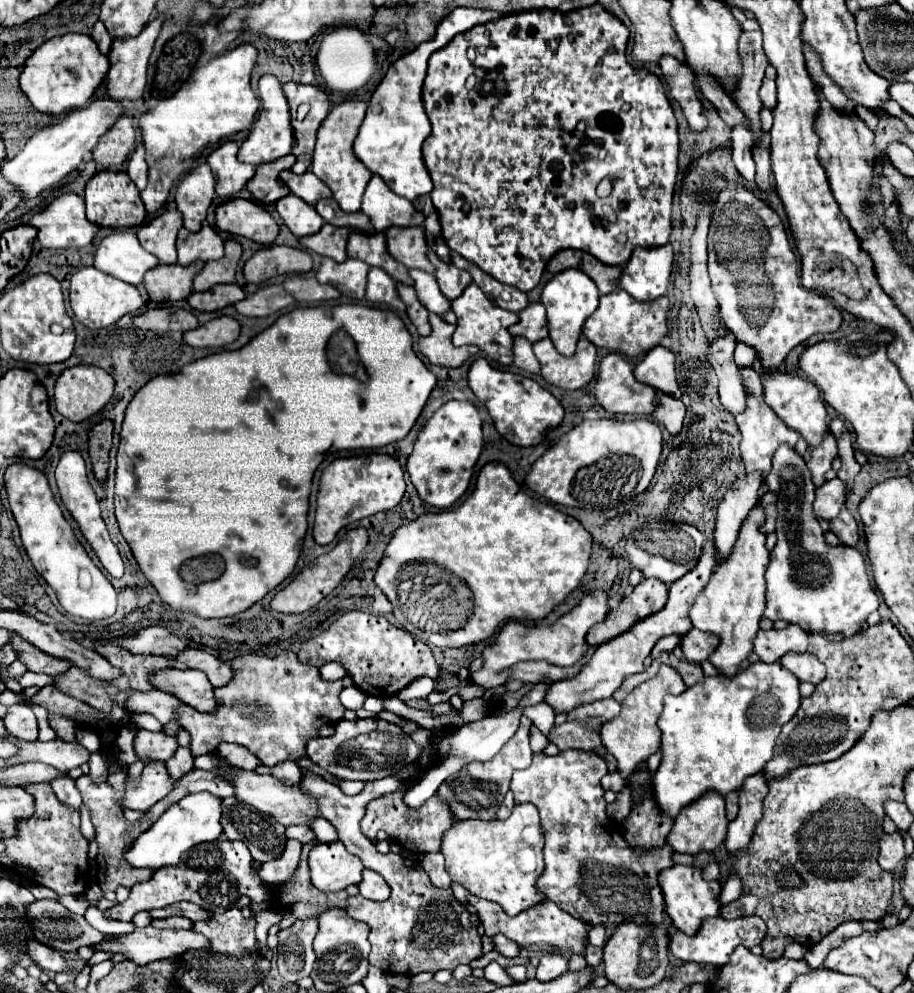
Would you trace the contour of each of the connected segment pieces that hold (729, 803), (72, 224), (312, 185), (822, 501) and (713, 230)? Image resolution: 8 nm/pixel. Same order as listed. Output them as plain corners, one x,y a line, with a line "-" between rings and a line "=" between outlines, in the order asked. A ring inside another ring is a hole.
732,791
730,795
726,795
726,813
728,813
728,819
736,819
738,815
738,791
=
64,193
48,209
34,215
30,225
38,229
38,241
46,249
86,247
92,243
98,225
90,223
84,213
84,199
76,193
=
282,171
280,179
288,185
288,189
294,195
304,199
308,205
316,205
320,199
332,197
332,191
312,171
306,171
302,175
296,175
292,171
=
836,477
818,487
814,513
816,517
822,517
822,519
834,519
844,507
844,503
846,503
846,483
=
726,183
718,193
710,223
710,243
708,243
708,271
712,279
712,291
720,303
720,317
724,325
738,337
738,341
748,343
760,355
760,373
766,369
778,369
792,347
800,345
816,333
834,333
842,325
842,313
830,301
826,301
816,291
806,291
800,281
800,259
790,247
782,219
770,205
758,197
754,191
742,183

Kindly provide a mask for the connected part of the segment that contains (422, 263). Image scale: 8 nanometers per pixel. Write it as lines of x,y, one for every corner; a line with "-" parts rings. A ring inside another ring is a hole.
390,227
384,235
388,241
388,251
394,259
404,263
408,269
434,273
434,267
426,257
424,227

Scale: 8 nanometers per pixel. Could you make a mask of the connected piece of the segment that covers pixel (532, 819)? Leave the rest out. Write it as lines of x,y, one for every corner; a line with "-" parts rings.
522,803
516,805
510,813
508,819
492,819
492,821
482,821
482,819
466,819
458,821
450,831
446,831
444,841
442,841
442,855
446,857
446,871
450,873
452,881
462,883
472,895
488,899
498,903
510,917
518,915
520,911
534,907
544,899
544,895
536,889
536,881
544,871
544,837
540,829
540,819
538,819
538,809
532,803

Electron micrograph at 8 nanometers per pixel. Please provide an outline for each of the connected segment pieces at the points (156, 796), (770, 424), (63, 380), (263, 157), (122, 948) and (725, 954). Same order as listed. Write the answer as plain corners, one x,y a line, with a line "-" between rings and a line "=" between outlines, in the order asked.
152,762
152,768
144,768
142,781
138,785
128,783
126,795
122,801
124,809
136,809
136,811
148,811
156,801
164,799
172,791
172,777
168,773
165,764
=
740,367
738,371
740,371
742,383
746,387
746,409
736,415
736,423
742,433
742,441
740,441
742,461
746,465
746,471
762,471
762,475
766,477
766,473
772,467
772,457
774,457
774,451
778,449
778,445
784,441
790,445
796,445
796,441
800,439
800,433
786,427
786,423
782,423
782,419
778,419
778,415
774,415
774,411
766,405
764,395
762,395
762,379
760,379
758,371
754,367
=
96,365
66,369
56,381
56,409
78,423
96,415
114,393
114,377
=
264,75
260,79
260,101
262,101
262,111
260,111
256,123
252,125
248,139
242,143
242,147
238,151
238,159
242,163
250,163
256,167
262,163
268,163
268,161
276,161
276,159
288,155
292,149
292,125
290,125
288,101
284,97
280,81
274,75
=
150,925
144,929
136,929
126,937
116,937
110,943
100,943
98,947
102,951
122,953
138,965
148,965
158,959
180,957
186,951
208,949
210,941
196,931
168,931
=
756,915
754,917
740,917
740,919
734,919
734,921
714,917
714,919
706,919
702,929
694,937
688,937
686,933
682,933
678,929
672,931
672,935
670,935
670,951
682,961
708,963
708,965
714,965
714,967
722,967
722,965
728,963
732,951
738,945
744,945
744,947
750,949
754,945
760,945
764,937
766,937
766,925

